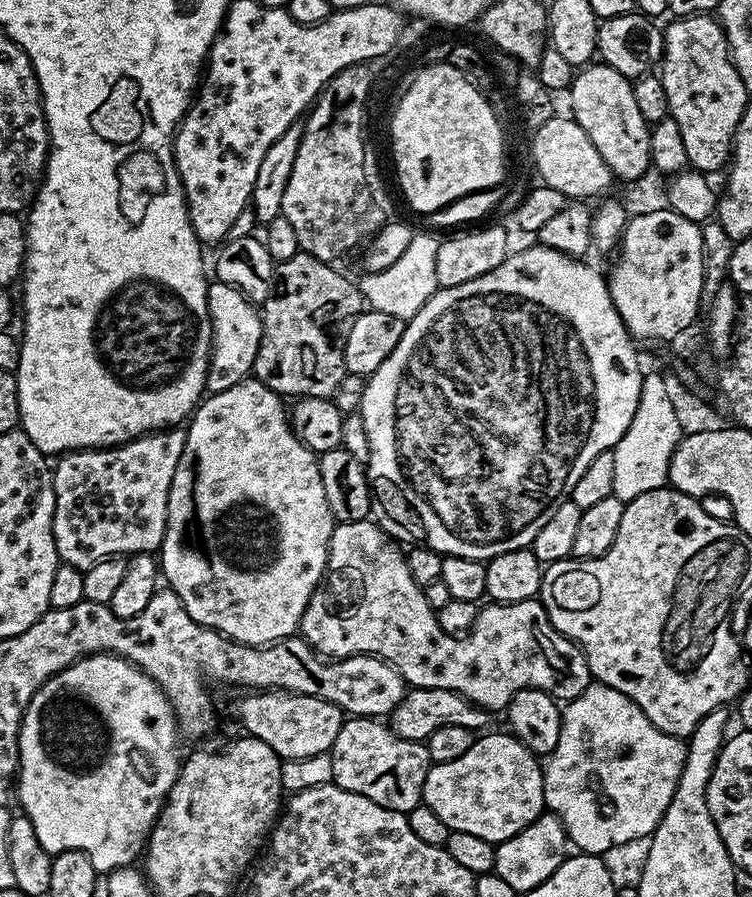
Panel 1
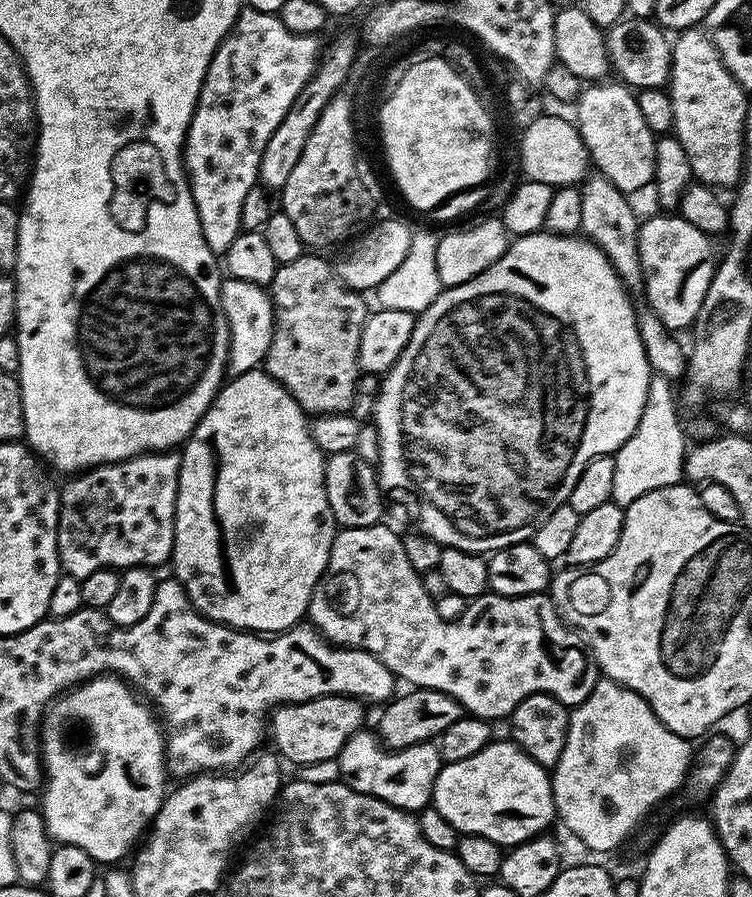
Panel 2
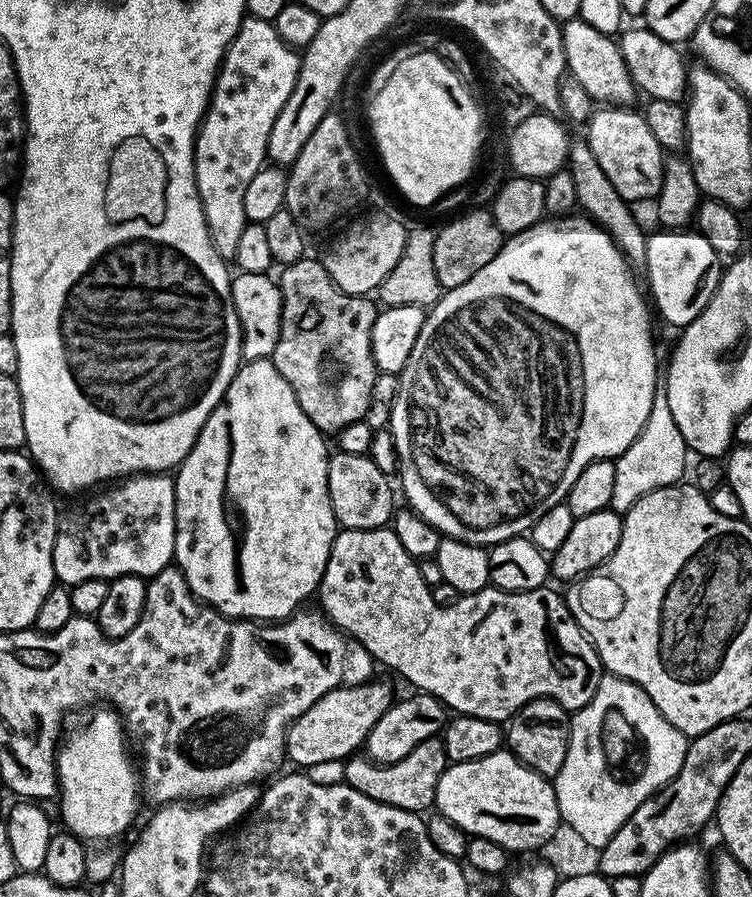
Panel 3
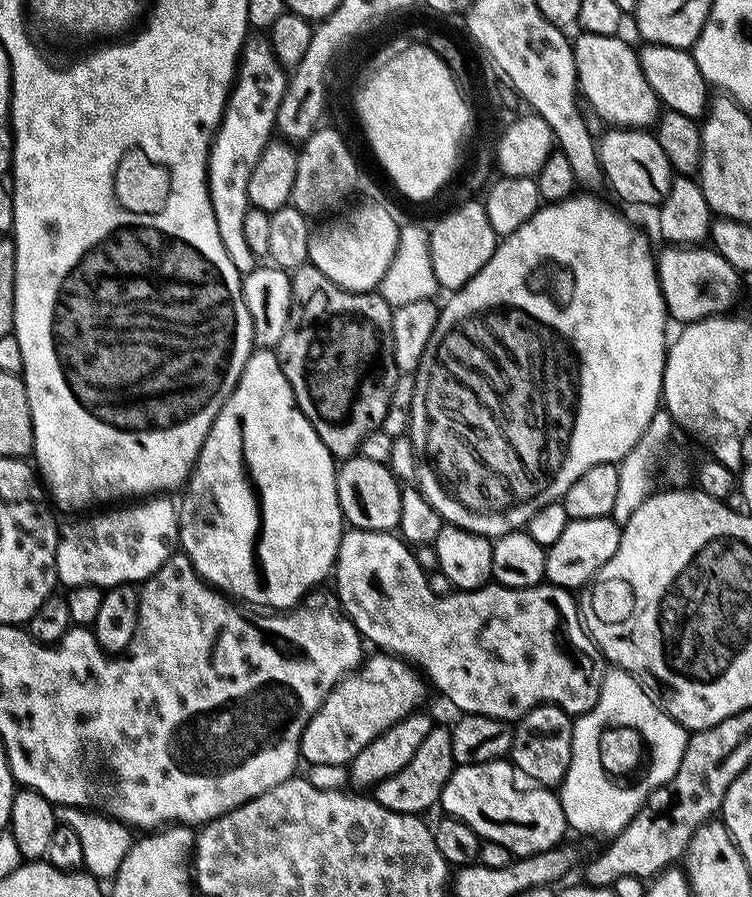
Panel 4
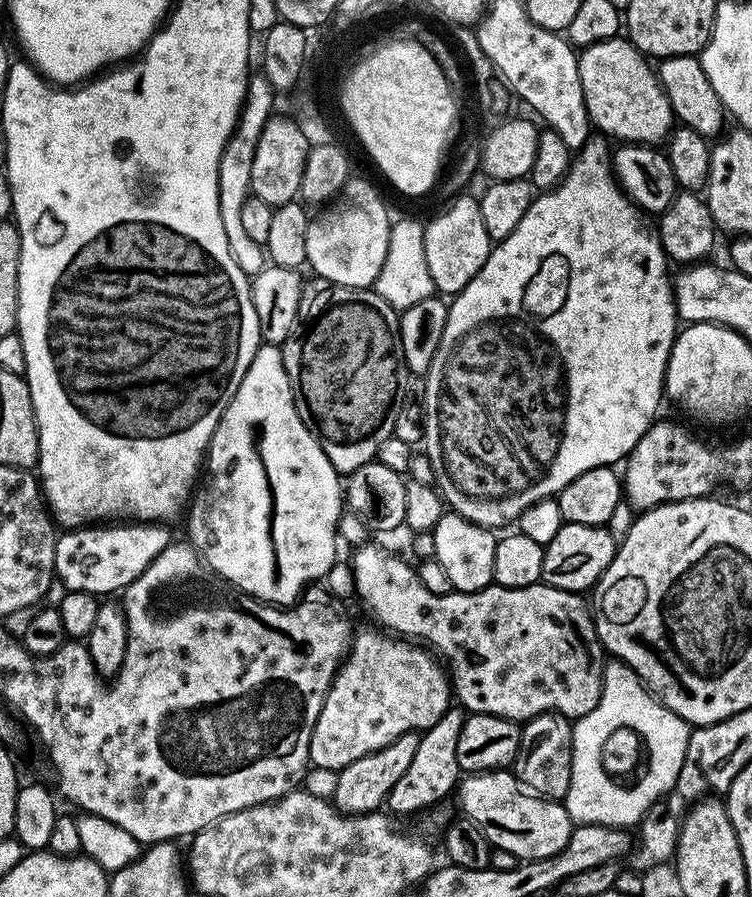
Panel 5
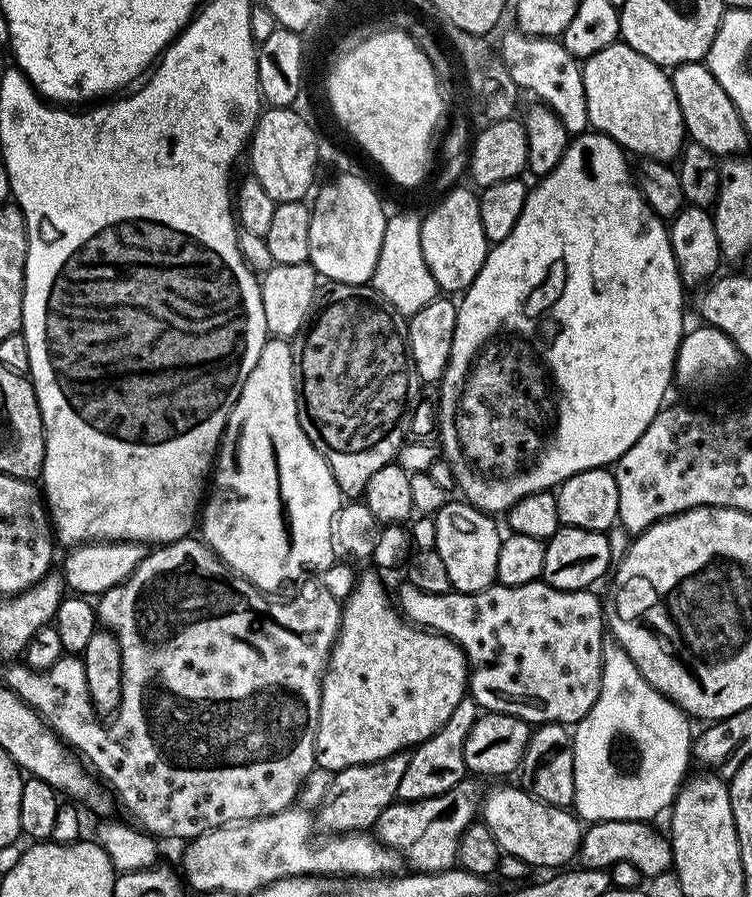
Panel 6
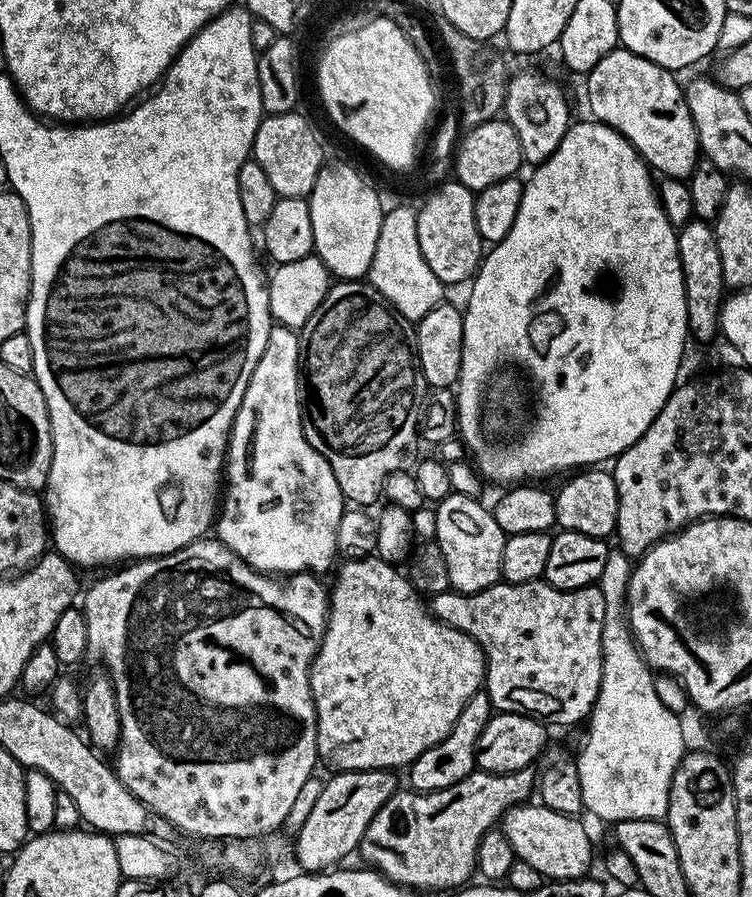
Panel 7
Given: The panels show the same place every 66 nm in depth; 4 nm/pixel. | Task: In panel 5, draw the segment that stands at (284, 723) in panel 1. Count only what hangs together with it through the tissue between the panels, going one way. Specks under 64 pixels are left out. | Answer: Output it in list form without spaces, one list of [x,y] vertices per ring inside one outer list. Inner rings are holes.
[[[371,627],[364,628],[361,632],[359,629],[353,635],[348,655],[336,669],[336,677],[332,679],[332,684],[324,695],[324,705],[310,738],[308,759],[311,767],[329,768],[339,773],[340,769],[350,766],[350,762],[382,750],[382,746],[390,746],[390,742],[394,742],[402,734],[423,733],[425,728],[434,726],[434,722],[438,722],[438,718],[442,718],[442,714],[446,714],[453,703],[454,693],[449,673],[427,647],[389,634],[379,627]]]

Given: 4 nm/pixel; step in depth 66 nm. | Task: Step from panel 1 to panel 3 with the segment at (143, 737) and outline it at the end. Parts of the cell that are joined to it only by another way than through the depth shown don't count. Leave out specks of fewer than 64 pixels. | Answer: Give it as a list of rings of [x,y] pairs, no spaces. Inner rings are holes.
[[[108,706],[96,710],[85,724],[63,733],[56,754],[63,827],[85,842],[104,842],[107,836],[122,835],[135,822],[140,796],[142,800],[141,773],[137,761],[132,761],[128,753],[129,741],[120,712]]]

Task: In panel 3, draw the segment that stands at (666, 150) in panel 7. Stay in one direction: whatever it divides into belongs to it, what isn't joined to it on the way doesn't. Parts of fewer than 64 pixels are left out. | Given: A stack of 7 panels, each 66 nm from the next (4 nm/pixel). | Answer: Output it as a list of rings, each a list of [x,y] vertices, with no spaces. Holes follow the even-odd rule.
[[[579,18],[569,20],[563,25],[564,49],[566,50],[566,62],[568,63],[567,71],[574,78],[578,78],[586,94],[592,97],[593,101],[599,102],[604,106],[628,106],[631,100],[638,96],[638,89],[632,80],[630,70],[626,68],[626,62],[620,53],[620,45],[613,37],[602,34],[594,30],[586,21]]]

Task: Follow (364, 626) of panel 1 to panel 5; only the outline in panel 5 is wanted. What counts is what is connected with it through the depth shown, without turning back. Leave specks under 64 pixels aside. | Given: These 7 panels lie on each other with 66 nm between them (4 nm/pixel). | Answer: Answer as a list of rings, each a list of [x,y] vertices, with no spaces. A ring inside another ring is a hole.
[[[364,544],[353,554],[352,580],[365,610],[381,629],[413,642],[423,642],[443,657],[455,699],[461,700],[459,703],[469,713],[481,712],[523,722],[543,712],[579,718],[598,706],[606,653],[596,636],[596,621],[590,608],[588,612],[584,605],[583,595],[558,590],[543,582],[521,588],[504,588],[493,582],[477,592],[453,590],[441,596],[430,594],[413,565],[376,544]]]

